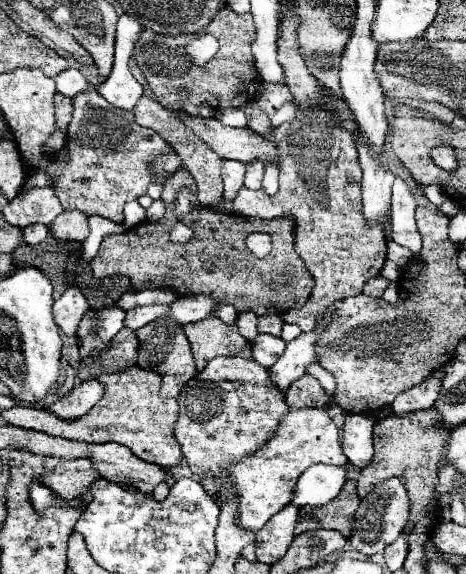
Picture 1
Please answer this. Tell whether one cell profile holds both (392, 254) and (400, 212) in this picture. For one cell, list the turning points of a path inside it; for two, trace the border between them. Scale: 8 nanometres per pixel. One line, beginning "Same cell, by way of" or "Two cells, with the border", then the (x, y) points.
Two cells, with the border (393, 240), (393, 242), (396, 242), (398, 245), (413, 248), (414, 252)

